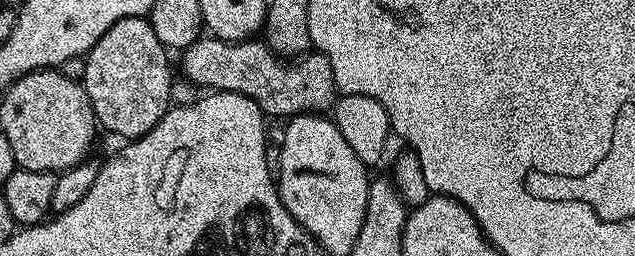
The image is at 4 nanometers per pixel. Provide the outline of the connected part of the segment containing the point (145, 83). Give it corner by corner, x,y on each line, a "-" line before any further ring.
133,16
113,24
104,38
100,38
100,42
96,42
96,46
92,46
92,50
84,57
86,73
82,76
81,83
92,102
95,121
118,136
126,136
127,141
137,140
139,136
148,134
148,130
152,130
156,122
160,122
160,118
164,118
164,114
172,107
170,60
166,56
169,56
168,49
162,45
160,38
156,38
149,19

